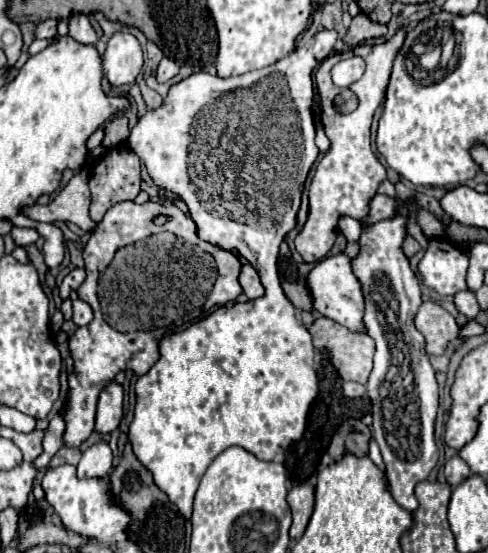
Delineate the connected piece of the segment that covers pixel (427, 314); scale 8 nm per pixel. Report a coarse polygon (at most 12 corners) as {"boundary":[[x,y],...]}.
{"boundary":[[432,301],[420,305],[416,329],[428,355],[458,337],[454,317]]}

